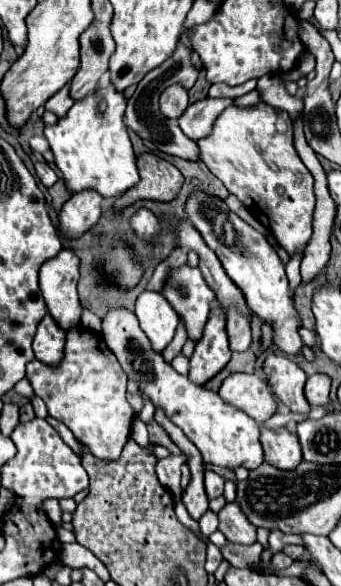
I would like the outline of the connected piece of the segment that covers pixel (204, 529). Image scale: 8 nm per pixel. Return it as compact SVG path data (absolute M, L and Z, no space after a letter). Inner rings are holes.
M207 511L201 519L199 519L199 527L201 527L201 533L203 535L211 535L213 531L217 531L217 525L219 525L219 517L217 517L217 513L215 511Z

